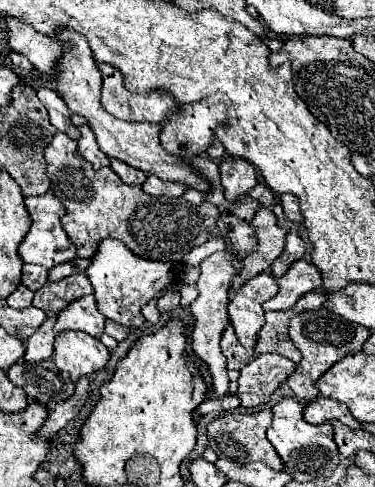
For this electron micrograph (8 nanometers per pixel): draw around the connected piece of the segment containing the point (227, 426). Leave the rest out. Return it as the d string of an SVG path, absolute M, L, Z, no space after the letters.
M270 408L254 412L254 414L226 414L226 416L218 416L216 420L212 420L208 424L210 448L218 454L218 458L228 458L228 460L242 462L242 464L260 460L260 462L268 464L270 468L274 468L274 470L282 470L284 464L282 464L278 452L274 450L274 446L266 438L266 430L270 426L270 420L272 420L272 410Z

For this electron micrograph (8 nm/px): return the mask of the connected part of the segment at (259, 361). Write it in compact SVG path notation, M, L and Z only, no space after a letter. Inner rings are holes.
M262 354L240 370L238 398L242 406L254 408L270 400L272 392L296 370L296 364L280 354Z

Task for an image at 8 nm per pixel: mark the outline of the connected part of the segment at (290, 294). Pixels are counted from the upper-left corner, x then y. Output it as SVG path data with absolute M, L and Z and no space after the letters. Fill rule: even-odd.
M296 260L290 270L278 278L278 286L278 294L272 300L264 302L264 310L290 310L300 296L322 286L322 276L314 264Z

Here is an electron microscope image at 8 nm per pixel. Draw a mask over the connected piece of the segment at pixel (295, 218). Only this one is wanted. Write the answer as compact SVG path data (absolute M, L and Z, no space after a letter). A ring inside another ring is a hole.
M282 194L280 196L280 204L284 208L284 214L292 220L292 222L302 222L302 212L300 212L300 206L298 206L298 198L294 194Z

